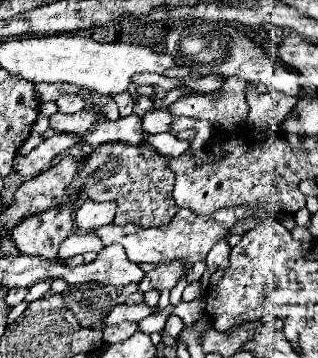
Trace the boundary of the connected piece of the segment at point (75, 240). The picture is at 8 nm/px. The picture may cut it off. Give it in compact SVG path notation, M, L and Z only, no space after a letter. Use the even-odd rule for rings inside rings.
M75 233L75 235L69 235L69 239L65 239L65 243L61 243L61 247L57 249L57 257L67 261L69 257L77 255L77 253L85 253L85 251L95 251L99 253L103 247L101 247L101 239L89 235L89 233Z

